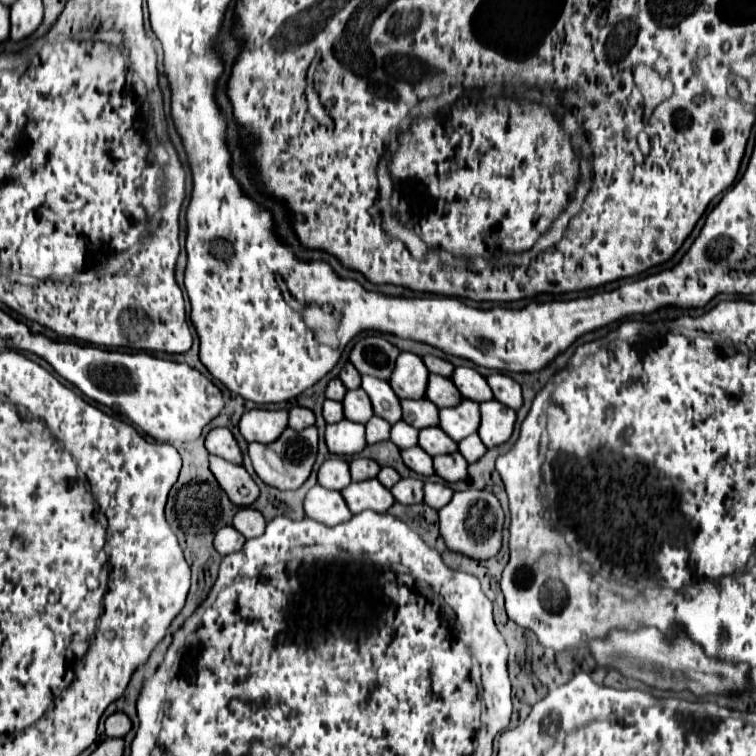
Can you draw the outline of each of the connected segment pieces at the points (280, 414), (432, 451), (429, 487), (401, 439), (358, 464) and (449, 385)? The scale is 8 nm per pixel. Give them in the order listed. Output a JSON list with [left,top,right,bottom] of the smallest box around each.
[[239,409,289,443],[419,427,457,457],[423,481,453,509],[391,421,417,449],[349,457,381,481],[425,373,463,409]]

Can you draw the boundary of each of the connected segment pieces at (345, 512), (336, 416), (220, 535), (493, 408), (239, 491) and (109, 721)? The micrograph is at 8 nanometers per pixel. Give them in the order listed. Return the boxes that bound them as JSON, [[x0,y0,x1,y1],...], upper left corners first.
[[305,485,351,525],[323,399,345,423],[215,527,245,555],[479,401,515,447],[209,455,259,507],[105,713,131,737]]

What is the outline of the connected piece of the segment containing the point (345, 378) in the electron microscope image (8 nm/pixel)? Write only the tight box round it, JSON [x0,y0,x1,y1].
[339,361,361,389]

